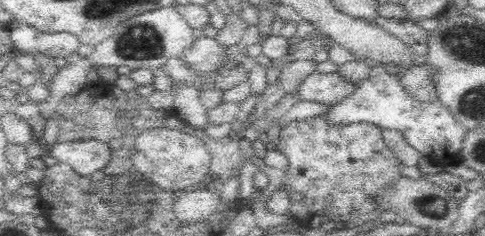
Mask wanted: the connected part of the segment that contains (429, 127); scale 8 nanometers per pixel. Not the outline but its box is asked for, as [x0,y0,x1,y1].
[327,64,468,160]

